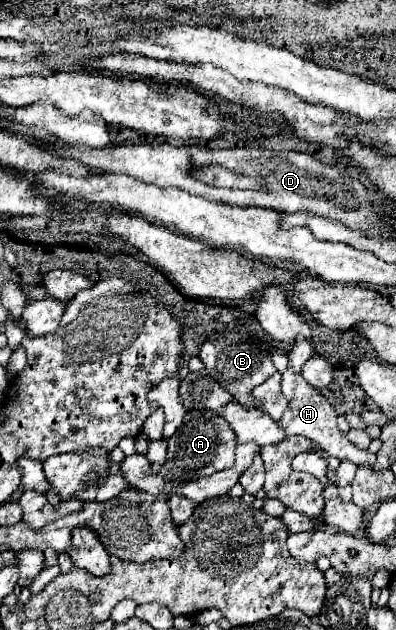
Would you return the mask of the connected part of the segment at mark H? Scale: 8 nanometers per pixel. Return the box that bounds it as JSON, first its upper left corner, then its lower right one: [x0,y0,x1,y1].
[278,339,376,467]

